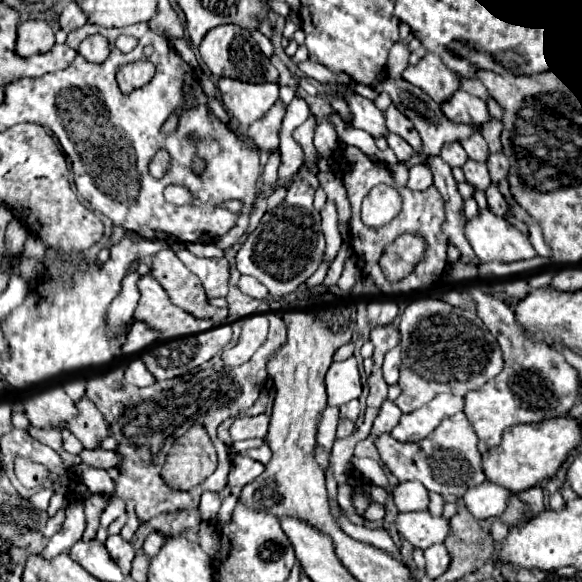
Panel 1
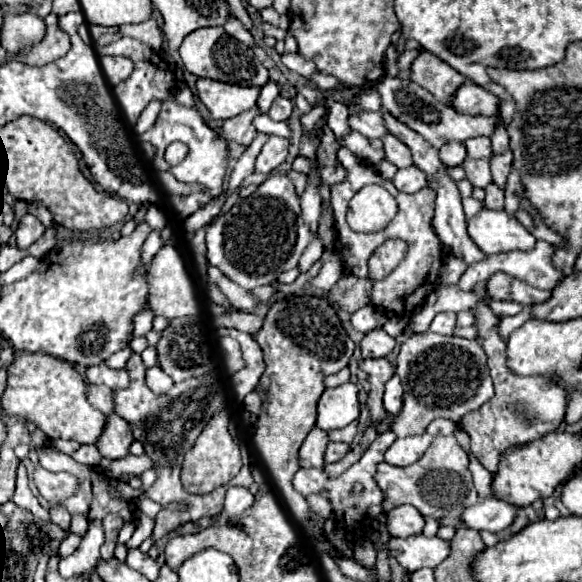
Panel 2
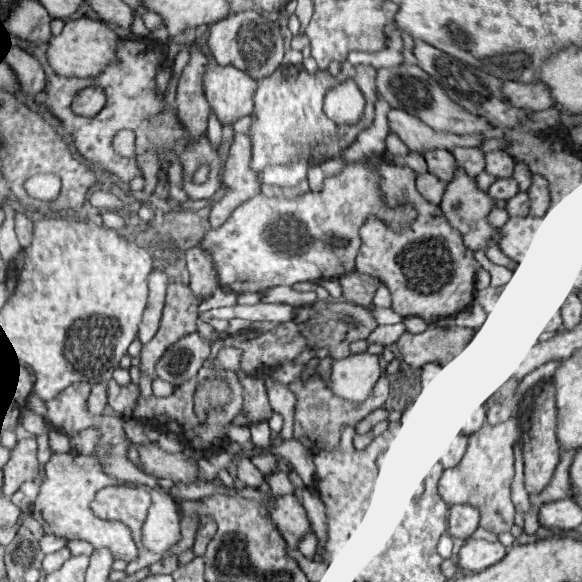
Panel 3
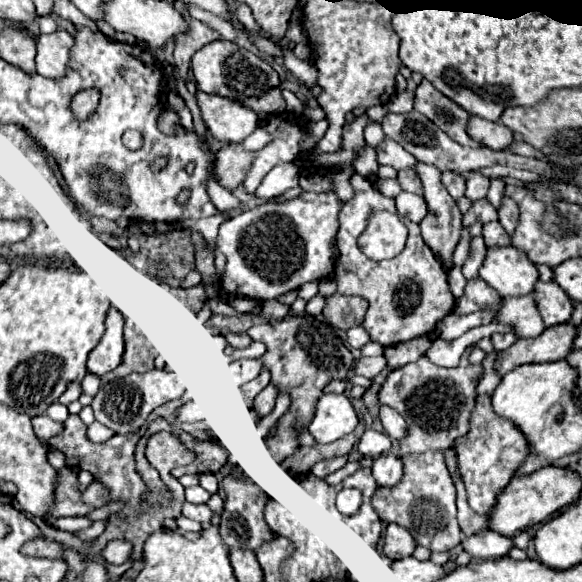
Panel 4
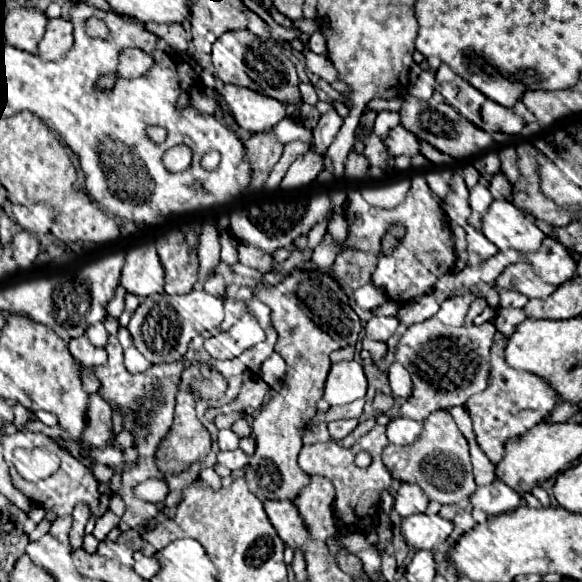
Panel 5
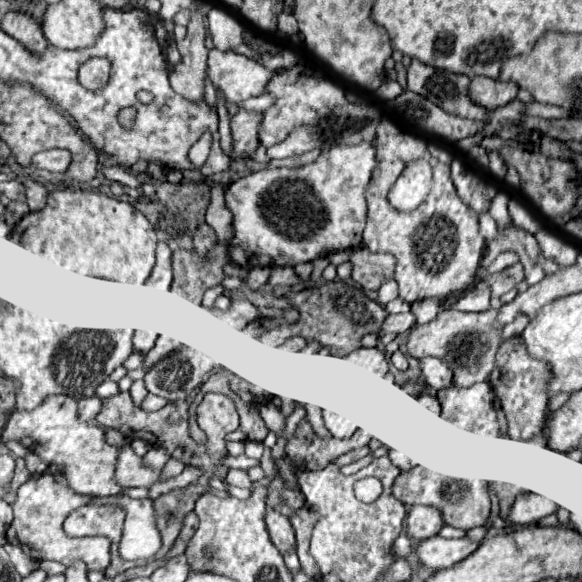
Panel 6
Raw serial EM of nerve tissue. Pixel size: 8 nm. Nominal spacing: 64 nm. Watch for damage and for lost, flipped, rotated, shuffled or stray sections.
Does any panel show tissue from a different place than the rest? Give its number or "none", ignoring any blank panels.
none

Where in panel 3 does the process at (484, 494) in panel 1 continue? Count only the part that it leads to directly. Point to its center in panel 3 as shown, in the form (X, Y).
(565, 514)

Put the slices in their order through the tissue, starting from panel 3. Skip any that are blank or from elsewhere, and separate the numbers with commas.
3, 6, 4, 5, 2, 1

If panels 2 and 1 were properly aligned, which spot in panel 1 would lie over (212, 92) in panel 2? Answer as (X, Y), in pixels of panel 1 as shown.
(231, 96)

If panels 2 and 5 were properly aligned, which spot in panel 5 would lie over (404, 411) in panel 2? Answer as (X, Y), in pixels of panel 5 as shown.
(407, 393)

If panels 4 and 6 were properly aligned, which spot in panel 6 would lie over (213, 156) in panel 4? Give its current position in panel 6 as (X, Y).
(232, 113)

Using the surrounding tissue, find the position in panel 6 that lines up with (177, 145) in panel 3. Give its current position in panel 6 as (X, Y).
(175, 122)

